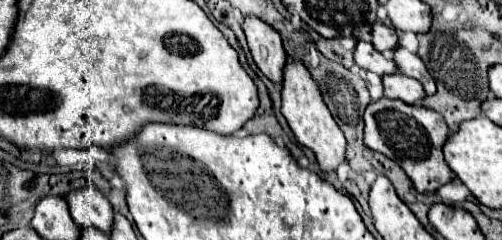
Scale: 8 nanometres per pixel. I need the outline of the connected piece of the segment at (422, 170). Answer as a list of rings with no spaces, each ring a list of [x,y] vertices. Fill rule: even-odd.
[[[384,97],[366,107],[364,123],[366,123],[366,129],[364,129],[366,147],[380,151],[392,161],[396,161],[412,179],[416,191],[434,193],[438,187],[454,179],[454,173],[450,171],[442,155],[442,143],[446,143],[450,131],[442,115],[438,115],[436,111],[416,107],[416,105],[406,105],[402,101],[392,101]]]

